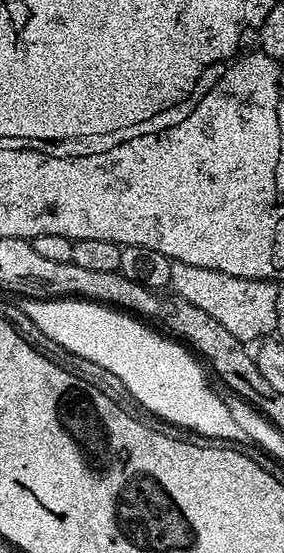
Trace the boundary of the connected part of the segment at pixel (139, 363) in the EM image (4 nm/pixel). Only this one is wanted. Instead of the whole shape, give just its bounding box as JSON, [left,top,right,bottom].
[21,298,248,441]

